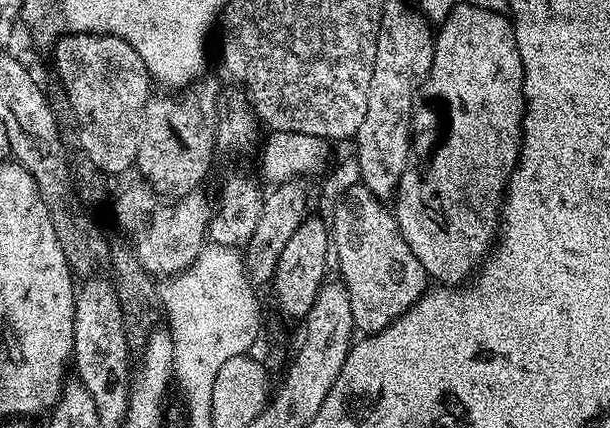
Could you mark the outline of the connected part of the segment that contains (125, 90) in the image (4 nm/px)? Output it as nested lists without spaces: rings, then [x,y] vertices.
[[[72,33],[60,35],[54,40],[57,78],[63,84],[69,97],[69,105],[75,114],[75,123],[79,127],[79,145],[83,148],[89,161],[97,165],[108,177],[119,175],[122,171],[132,170],[137,157],[137,137],[139,136],[139,119],[148,110],[147,98],[151,95],[153,80],[145,69],[145,61],[121,37],[112,35],[92,35],[90,33]]]

